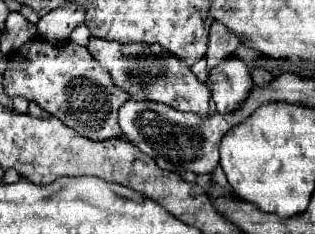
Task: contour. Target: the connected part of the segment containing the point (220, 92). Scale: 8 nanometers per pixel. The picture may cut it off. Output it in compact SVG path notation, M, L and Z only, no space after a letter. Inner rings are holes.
M237 56L223 58L215 70L209 72L205 84L215 100L219 112L235 110L253 88L247 64Z

